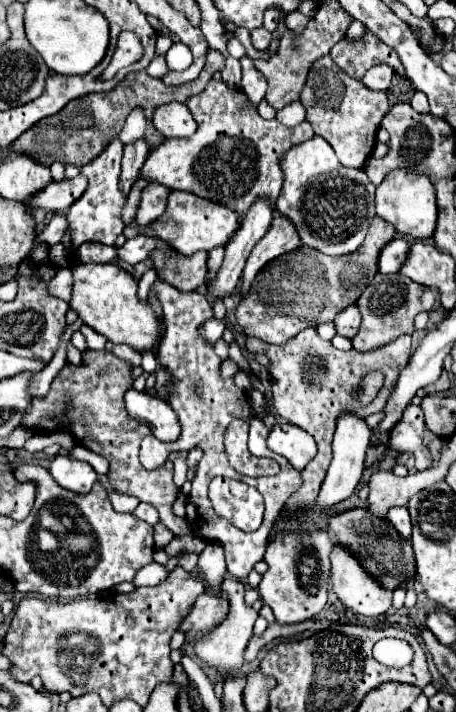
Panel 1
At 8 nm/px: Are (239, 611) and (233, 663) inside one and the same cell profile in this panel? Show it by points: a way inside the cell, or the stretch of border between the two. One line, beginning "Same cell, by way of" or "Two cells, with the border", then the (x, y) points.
Same cell, by way of (234, 637)

